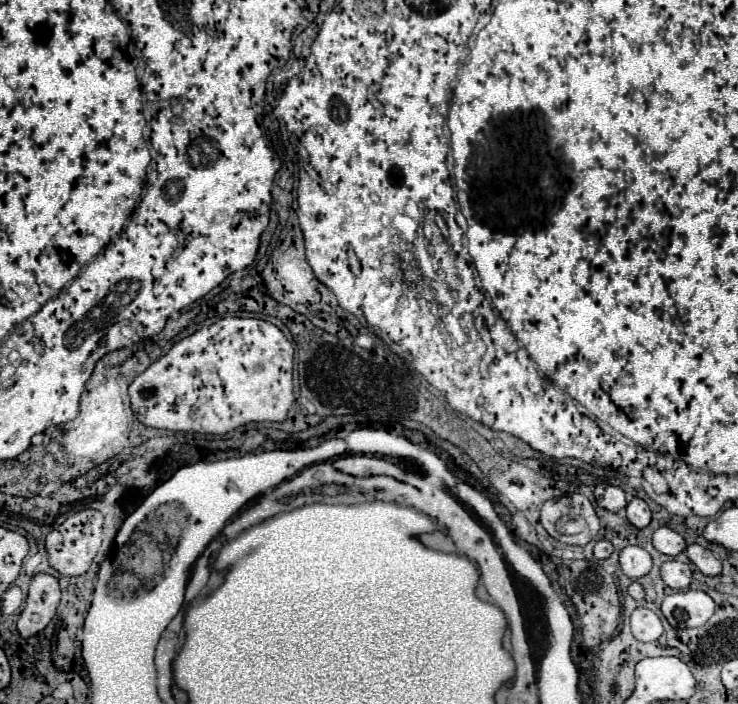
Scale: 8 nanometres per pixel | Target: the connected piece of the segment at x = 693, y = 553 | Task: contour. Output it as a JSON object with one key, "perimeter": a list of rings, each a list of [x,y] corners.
{"perimeter":[[[690,544],[690,546],[686,548],[686,554],[688,554],[690,562],[692,562],[702,574],[706,574],[706,576],[716,576],[716,574],[720,574],[720,570],[722,570],[720,560],[714,558],[714,554],[712,554],[710,550],[702,548],[700,544]]]}

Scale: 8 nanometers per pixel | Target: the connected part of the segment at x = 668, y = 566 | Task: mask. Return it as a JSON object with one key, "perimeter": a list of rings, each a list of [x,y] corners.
{"perimeter":[[[668,560],[660,566],[660,574],[666,586],[674,588],[674,590],[684,590],[688,588],[688,584],[692,582],[692,572],[688,568],[688,564],[678,562],[678,560]]]}

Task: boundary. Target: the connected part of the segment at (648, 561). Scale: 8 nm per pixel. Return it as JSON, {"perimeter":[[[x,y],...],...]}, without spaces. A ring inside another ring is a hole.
{"perimeter":[[[626,546],[622,552],[620,552],[620,568],[622,572],[632,578],[632,580],[638,580],[642,576],[646,576],[652,568],[652,558],[650,554],[640,548],[640,546]]]}

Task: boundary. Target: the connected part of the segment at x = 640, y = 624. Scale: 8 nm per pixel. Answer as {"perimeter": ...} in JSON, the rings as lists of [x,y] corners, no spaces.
{"perimeter":[[[636,608],[630,616],[630,624],[632,624],[632,634],[642,642],[654,642],[664,632],[660,618],[648,608]]]}

